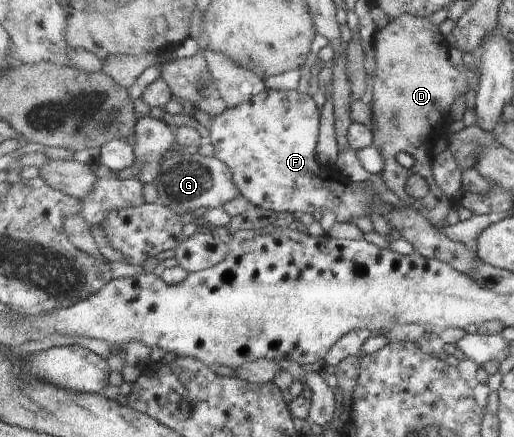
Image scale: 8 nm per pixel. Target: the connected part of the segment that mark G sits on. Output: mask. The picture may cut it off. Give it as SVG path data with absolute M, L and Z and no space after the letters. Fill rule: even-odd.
M169 150L161 160L160 174L151 183L157 192L153 204L168 206L179 215L195 209L221 208L225 203L243 196L233 181L231 168L214 155L203 156L186 151Z

